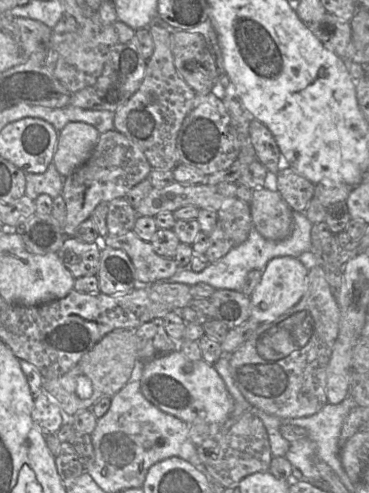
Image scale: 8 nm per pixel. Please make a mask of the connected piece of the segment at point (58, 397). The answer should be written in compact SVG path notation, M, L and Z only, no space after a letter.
M116 329L105 335L66 374L52 379L43 379L43 390L68 415L91 409L102 397L113 397L130 380L137 358L136 330Z

